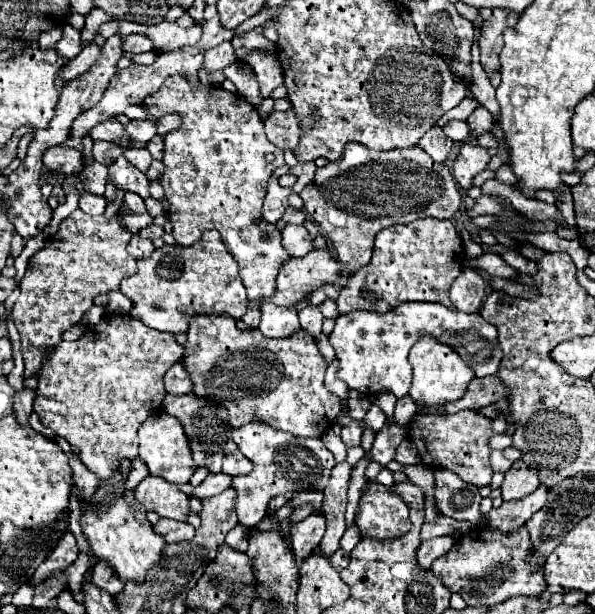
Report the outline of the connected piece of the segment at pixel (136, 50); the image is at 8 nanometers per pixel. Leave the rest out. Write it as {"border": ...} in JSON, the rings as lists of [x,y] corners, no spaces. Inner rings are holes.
{"border":[[[131,34],[125,38],[123,42],[123,50],[131,52],[131,54],[141,54],[141,52],[151,52],[153,50],[153,42],[147,36],[141,34]]]}

